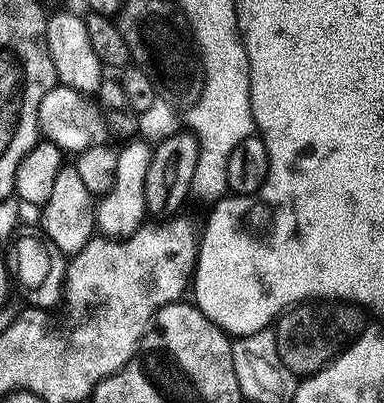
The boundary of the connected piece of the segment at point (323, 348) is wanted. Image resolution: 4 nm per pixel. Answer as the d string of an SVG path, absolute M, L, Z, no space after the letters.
M314 299L286 309L275 322L277 350L279 359L283 359L283 367L287 367L301 379L308 377L311 373L318 373L323 367L330 365L358 335L365 332L367 328L365 317L367 318L366 310L348 301Z

